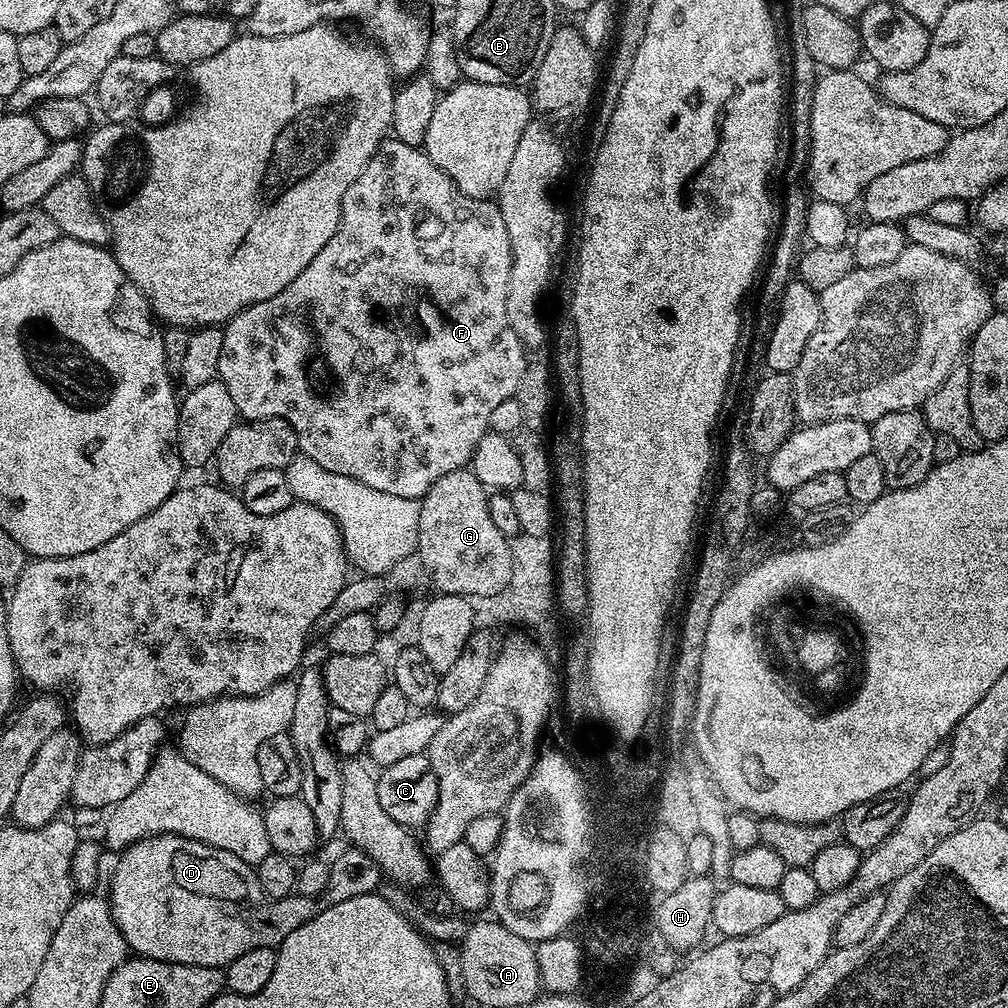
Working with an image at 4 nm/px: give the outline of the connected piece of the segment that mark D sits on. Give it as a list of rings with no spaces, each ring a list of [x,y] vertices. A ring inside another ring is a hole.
[[[162,834],[147,836],[119,853],[120,861],[112,872],[112,893],[106,899],[112,908],[112,917],[122,932],[122,938],[137,957],[161,960],[171,964],[185,964],[195,968],[225,969],[234,958],[242,958],[246,950],[280,947],[280,943],[298,926],[306,926],[310,918],[318,918],[322,910],[338,906],[351,898],[373,895],[379,888],[382,873],[369,855],[357,848],[346,848],[336,860],[329,863],[329,881],[326,890],[317,896],[293,894],[273,900],[264,893],[253,865],[242,862],[230,850],[218,850],[209,844],[185,836]]]

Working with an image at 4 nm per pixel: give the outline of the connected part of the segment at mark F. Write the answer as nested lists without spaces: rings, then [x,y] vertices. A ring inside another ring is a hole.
[[[385,138],[378,146],[374,158],[370,158],[370,162],[366,162],[366,170],[362,170],[362,174],[358,174],[358,179],[346,190],[346,194],[340,203],[340,225],[336,227],[334,238],[330,238],[330,242],[326,242],[326,246],[322,246],[322,250],[318,250],[318,254],[314,254],[314,262],[310,262],[310,266],[306,266],[306,270],[302,270],[302,274],[298,274],[298,278],[294,278],[294,282],[290,282],[290,286],[286,286],[286,290],[274,294],[274,298],[270,298],[266,302],[258,302],[257,304],[251,304],[249,308],[243,308],[234,319],[223,325],[224,337],[222,338],[222,358],[218,358],[218,378],[226,386],[226,390],[230,390],[230,398],[234,398],[237,417],[243,418],[245,421],[269,420],[270,418],[285,420],[296,431],[297,449],[303,455],[314,458],[314,462],[318,462],[318,466],[322,466],[322,470],[334,474],[346,474],[366,486],[374,486],[374,490],[382,490],[382,494],[398,494],[398,498],[420,500],[428,493],[430,486],[434,486],[434,482],[438,482],[438,478],[443,478],[444,475],[450,474],[454,470],[468,468],[471,465],[472,455],[478,446],[478,442],[482,442],[482,438],[490,430],[488,423],[490,422],[490,414],[494,411],[494,406],[499,405],[506,399],[515,397],[519,390],[519,383],[522,380],[522,374],[528,364],[529,357],[524,356],[526,346],[518,338],[518,334],[514,334],[514,326],[510,326],[510,318],[506,314],[506,290],[510,286],[511,265],[510,234],[506,234],[506,222],[502,222],[499,207],[491,199],[479,200],[462,194],[462,190],[458,190],[458,186],[454,186],[450,177],[442,170],[438,170],[438,166],[434,166],[434,162],[430,162],[430,158],[424,152],[423,147],[406,146],[406,142],[401,140]],[[308,324],[312,327],[313,334],[316,335],[316,344],[320,347],[320,352],[324,355],[324,360],[328,363],[328,368],[332,371],[337,386],[340,387],[340,393],[333,400],[319,400],[312,393],[311,386],[308,385],[308,351],[312,348],[312,332],[308,329]]]

